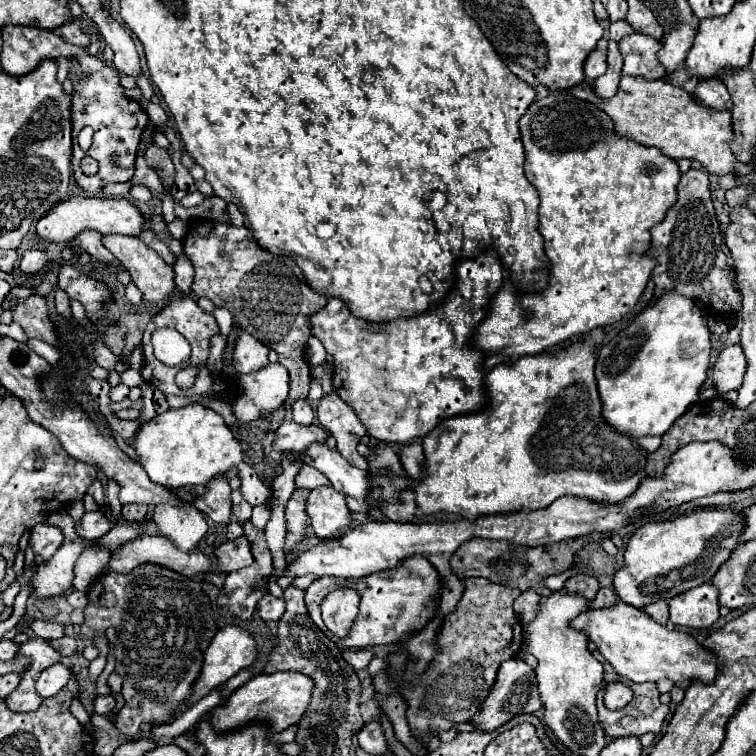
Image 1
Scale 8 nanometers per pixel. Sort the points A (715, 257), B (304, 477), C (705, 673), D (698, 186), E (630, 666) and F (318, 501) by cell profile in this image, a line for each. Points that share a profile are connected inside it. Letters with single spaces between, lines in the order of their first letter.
A D
B
C E
F

